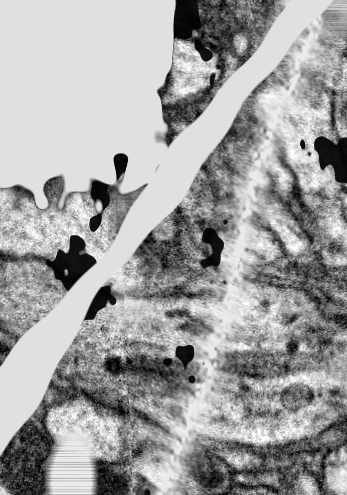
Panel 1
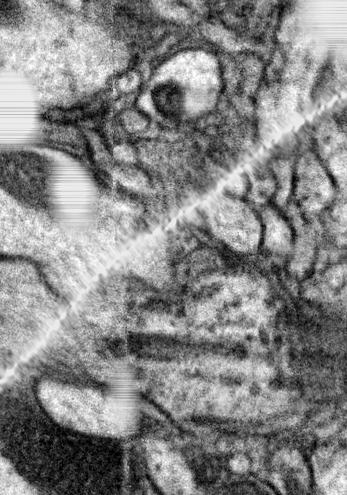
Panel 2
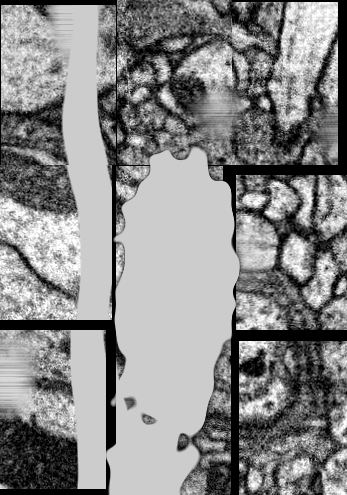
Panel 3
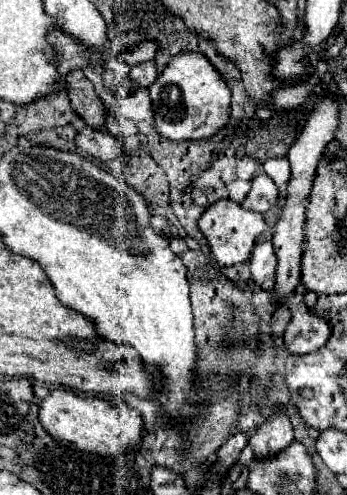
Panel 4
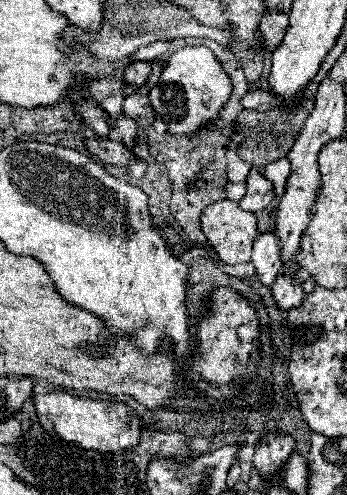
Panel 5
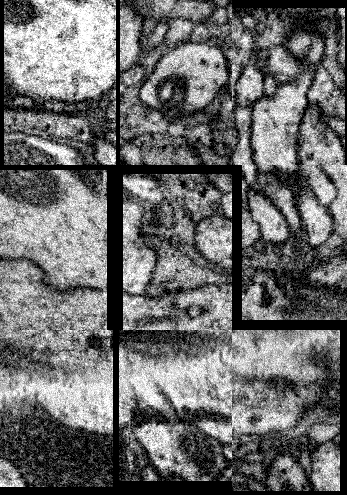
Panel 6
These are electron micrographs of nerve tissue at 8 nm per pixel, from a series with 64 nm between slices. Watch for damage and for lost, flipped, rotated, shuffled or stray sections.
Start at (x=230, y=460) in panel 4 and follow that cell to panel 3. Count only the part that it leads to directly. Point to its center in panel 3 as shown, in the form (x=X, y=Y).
(x=201, y=486)

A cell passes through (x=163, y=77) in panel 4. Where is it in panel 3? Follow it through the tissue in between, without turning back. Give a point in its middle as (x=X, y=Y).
(x=212, y=78)

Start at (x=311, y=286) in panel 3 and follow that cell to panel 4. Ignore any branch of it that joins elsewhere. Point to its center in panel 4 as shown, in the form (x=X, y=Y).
(x=306, y=333)

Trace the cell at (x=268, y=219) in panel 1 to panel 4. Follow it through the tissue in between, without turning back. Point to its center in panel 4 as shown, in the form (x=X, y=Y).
(x=264, y=265)

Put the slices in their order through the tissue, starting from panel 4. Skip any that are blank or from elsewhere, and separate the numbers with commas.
4, 5, 3, 2, 6, 1

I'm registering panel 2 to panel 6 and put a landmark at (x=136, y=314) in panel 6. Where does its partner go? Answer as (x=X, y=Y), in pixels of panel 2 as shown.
(x=143, y=297)

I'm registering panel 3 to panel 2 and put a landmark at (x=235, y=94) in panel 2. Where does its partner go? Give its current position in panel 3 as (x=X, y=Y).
(x=247, y=88)

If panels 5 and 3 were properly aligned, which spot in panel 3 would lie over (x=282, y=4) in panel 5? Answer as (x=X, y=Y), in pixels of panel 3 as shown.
(x=280, y=6)

